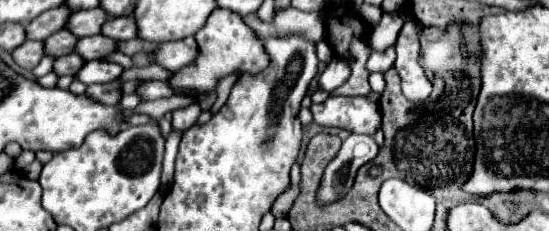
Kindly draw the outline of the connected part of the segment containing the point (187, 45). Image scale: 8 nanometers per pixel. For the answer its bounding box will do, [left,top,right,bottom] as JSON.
[154,36,200,70]

